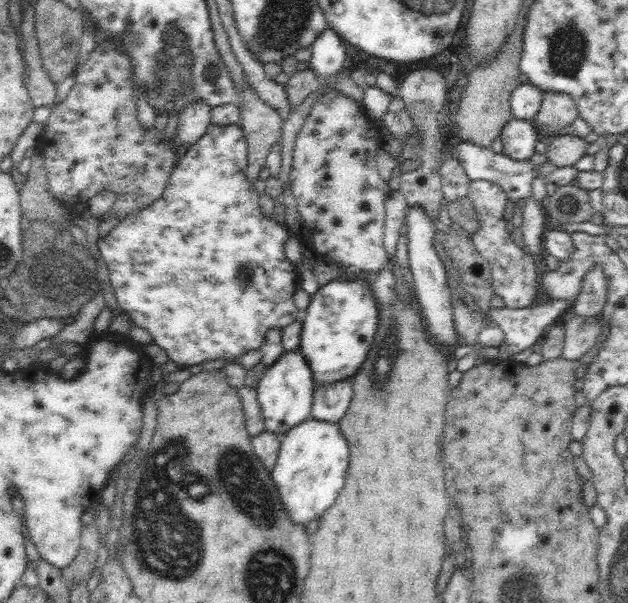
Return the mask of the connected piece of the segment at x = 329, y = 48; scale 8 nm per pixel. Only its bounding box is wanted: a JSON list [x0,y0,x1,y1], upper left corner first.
[310,26,346,81]

